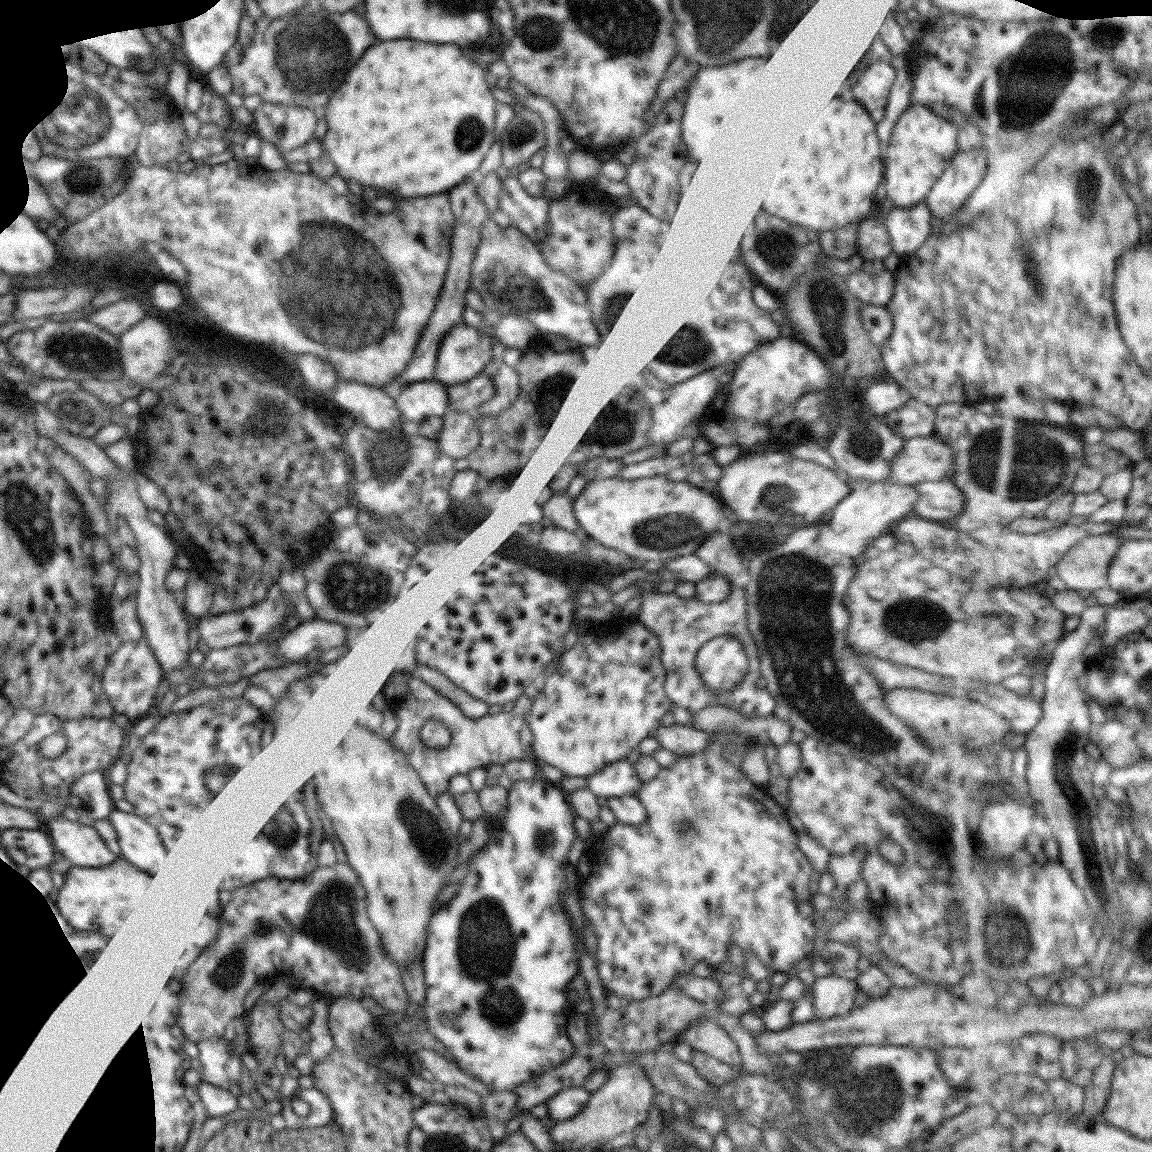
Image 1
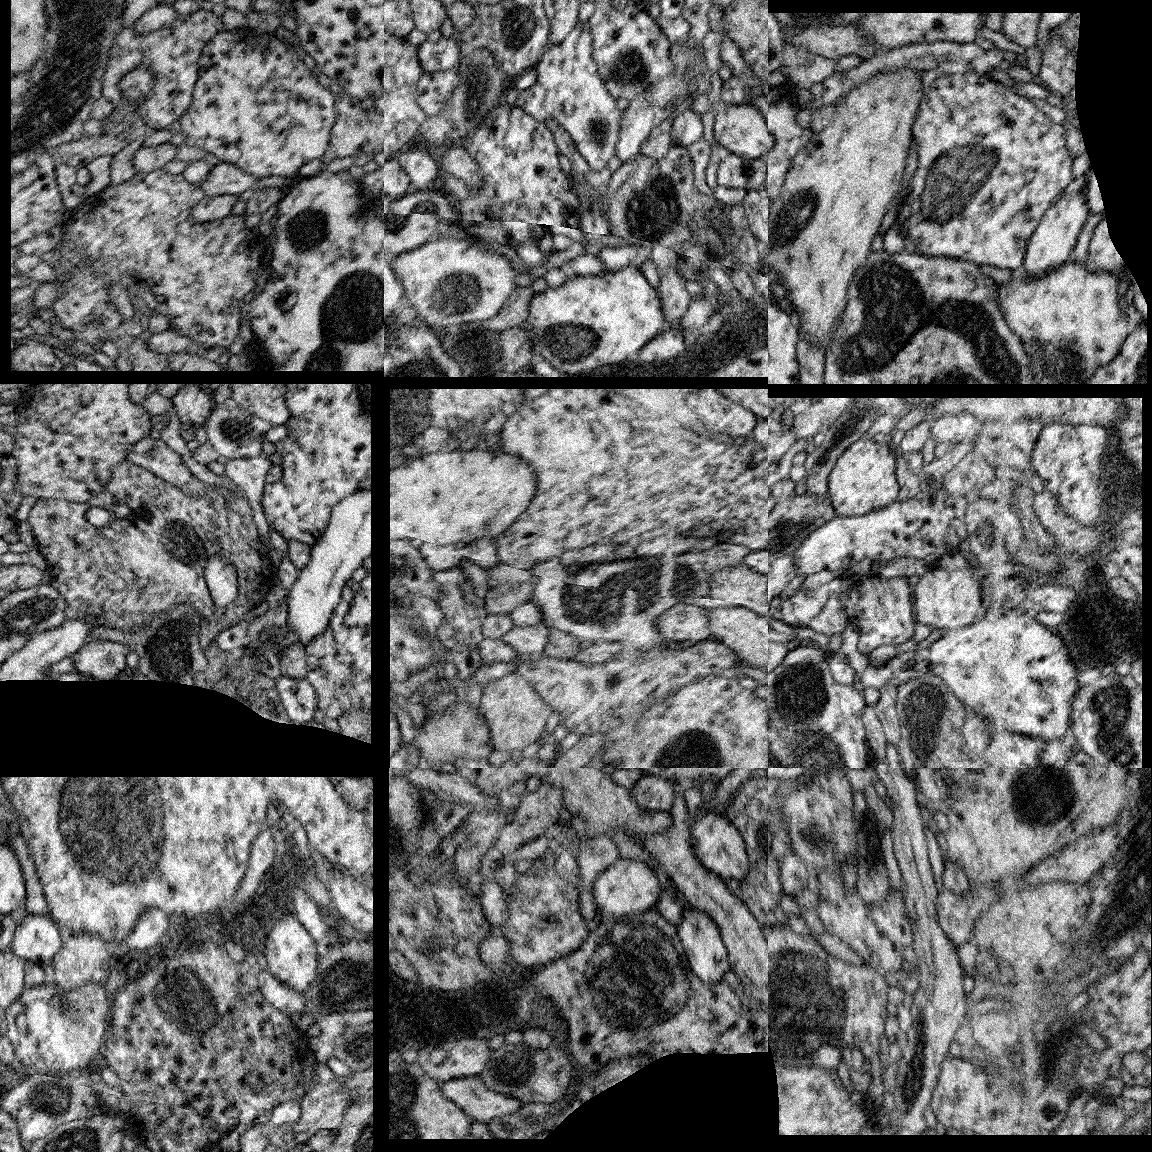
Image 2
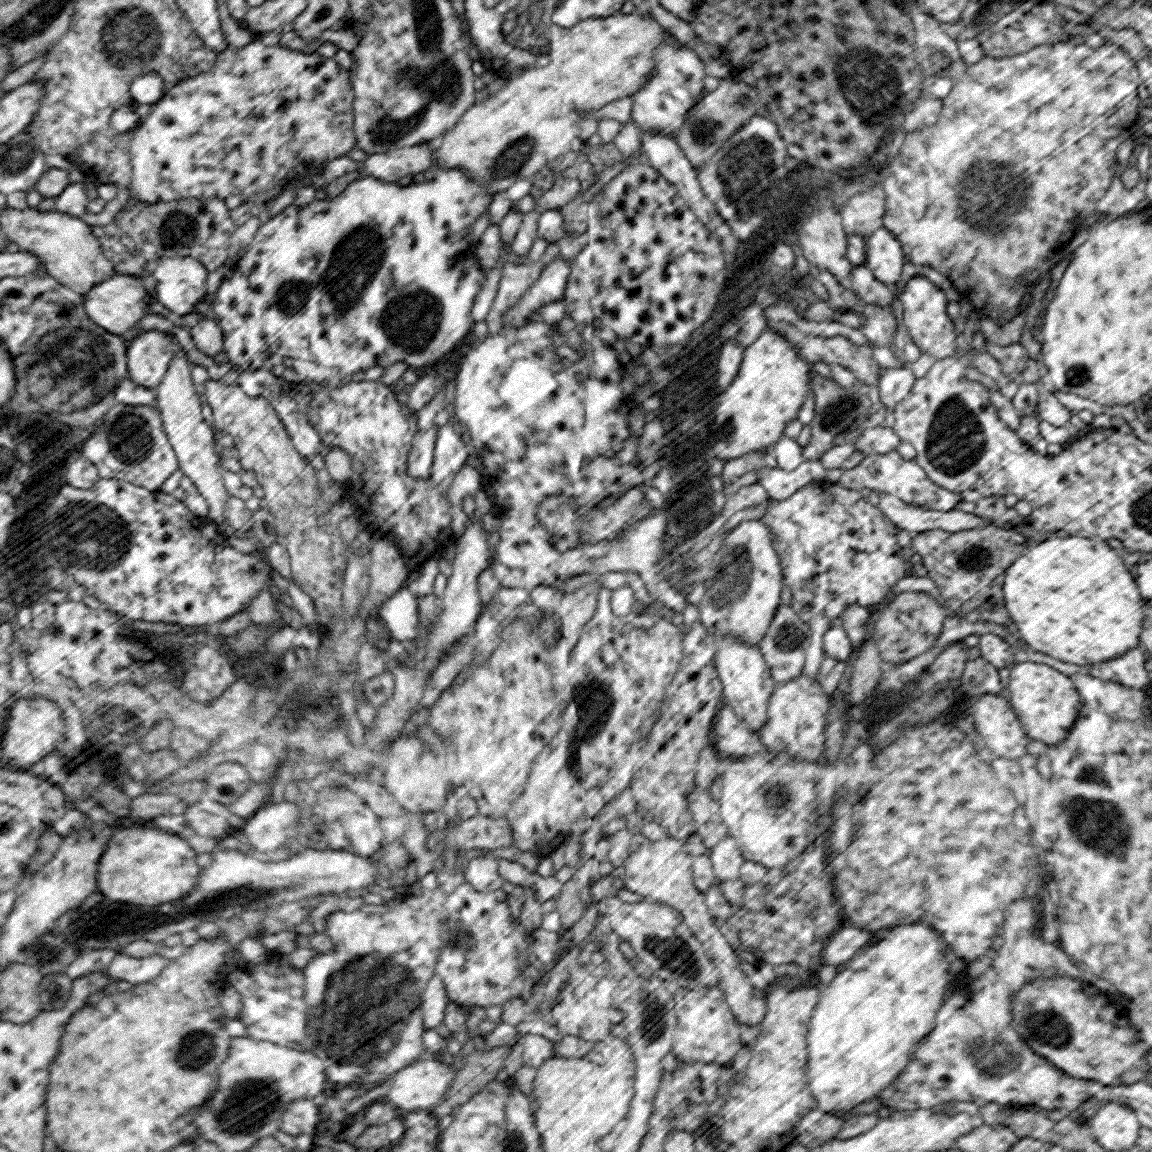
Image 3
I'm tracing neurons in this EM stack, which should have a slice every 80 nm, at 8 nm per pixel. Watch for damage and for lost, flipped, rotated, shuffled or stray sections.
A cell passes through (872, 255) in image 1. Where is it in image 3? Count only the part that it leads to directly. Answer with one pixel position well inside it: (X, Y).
(996, 651)

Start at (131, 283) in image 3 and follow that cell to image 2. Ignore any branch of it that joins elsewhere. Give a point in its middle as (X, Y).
(704, 947)

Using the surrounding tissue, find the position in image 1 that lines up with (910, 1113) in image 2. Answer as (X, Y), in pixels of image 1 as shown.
(1116, 949)

